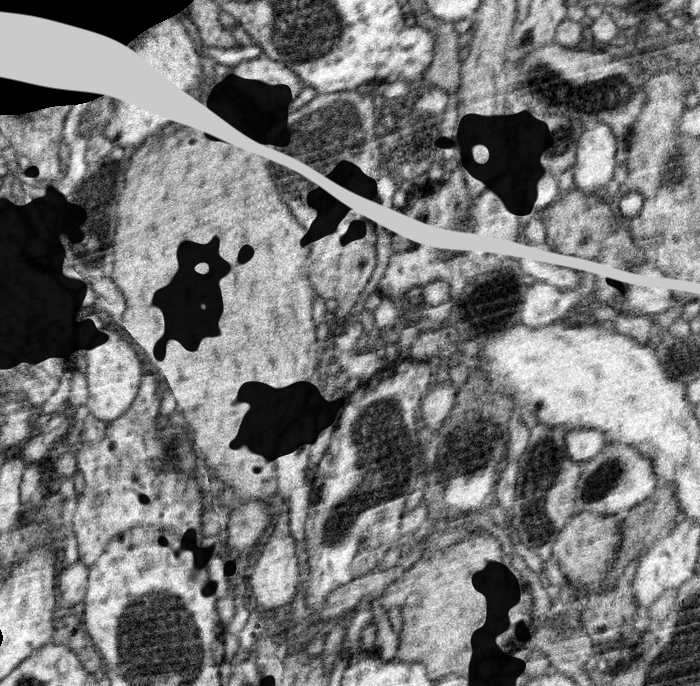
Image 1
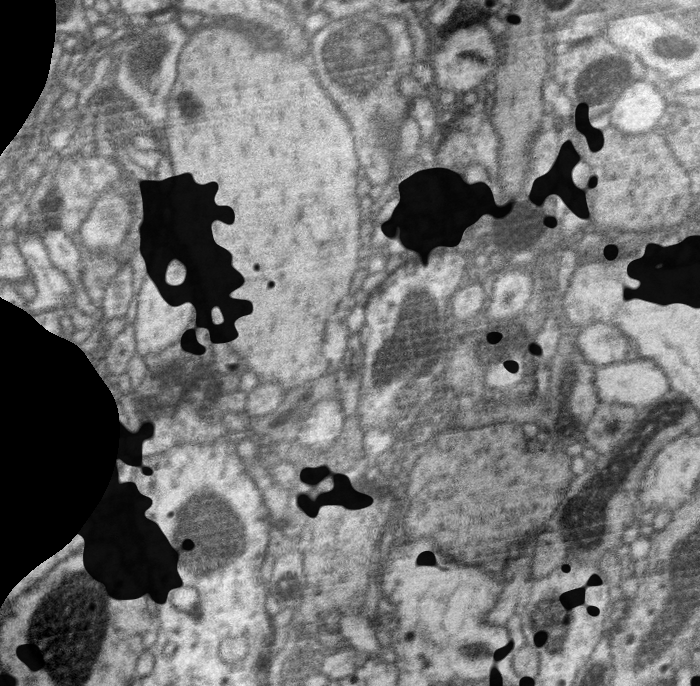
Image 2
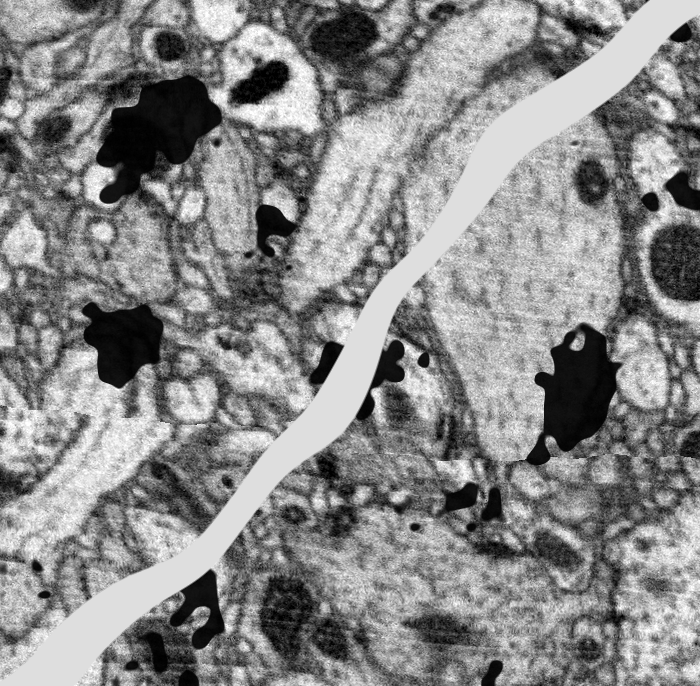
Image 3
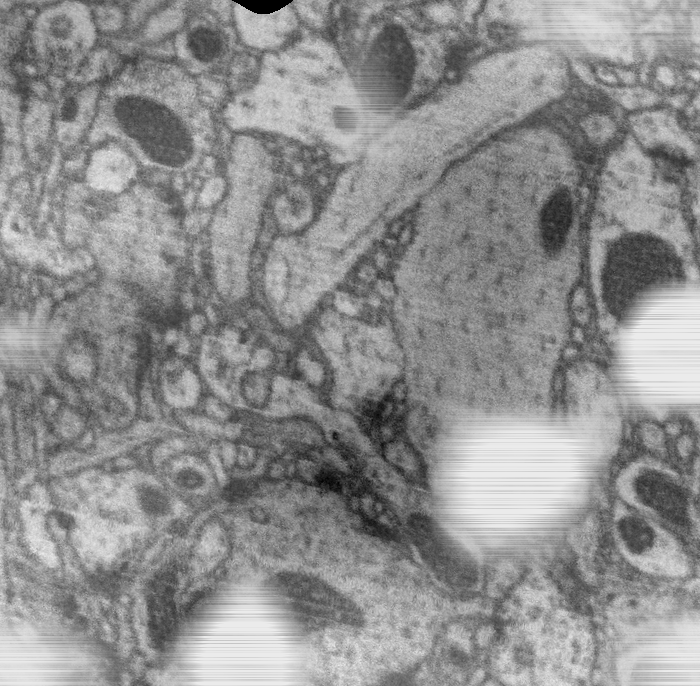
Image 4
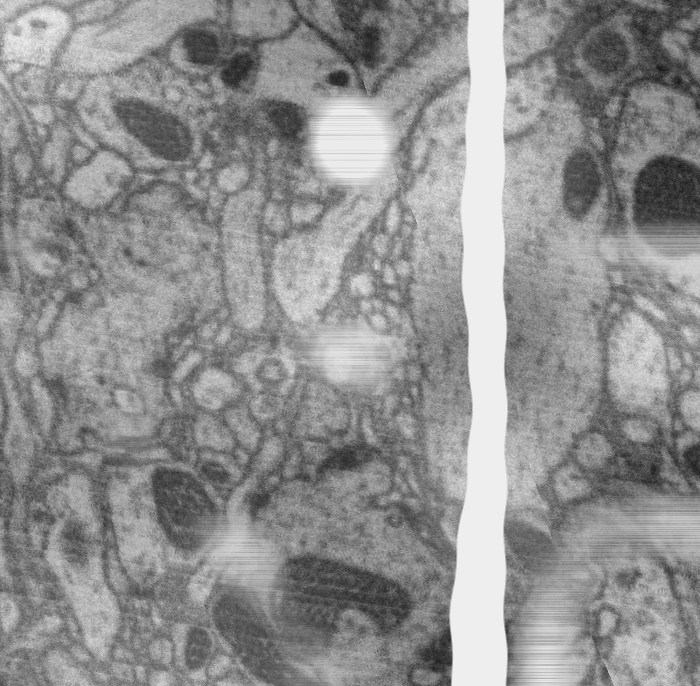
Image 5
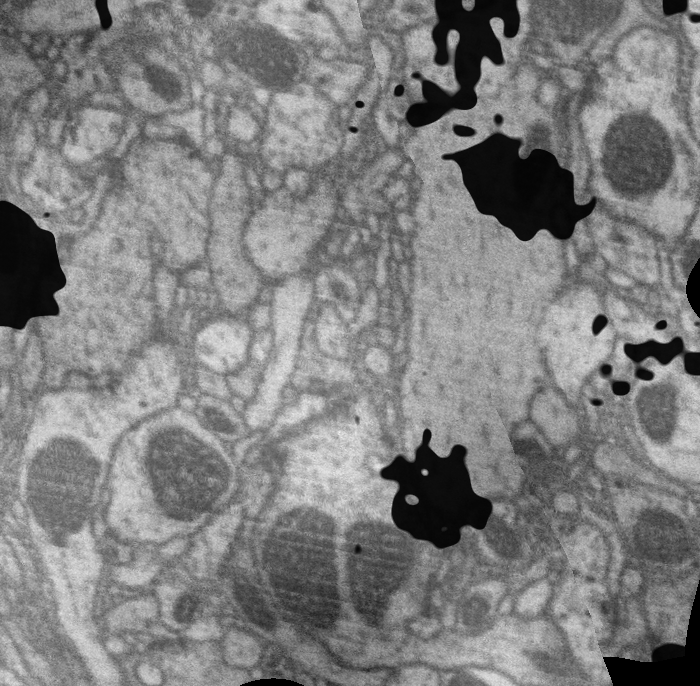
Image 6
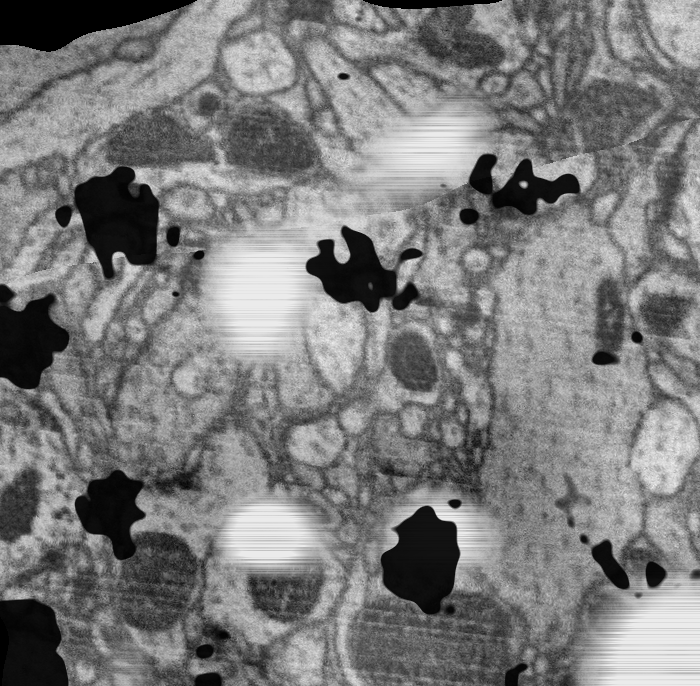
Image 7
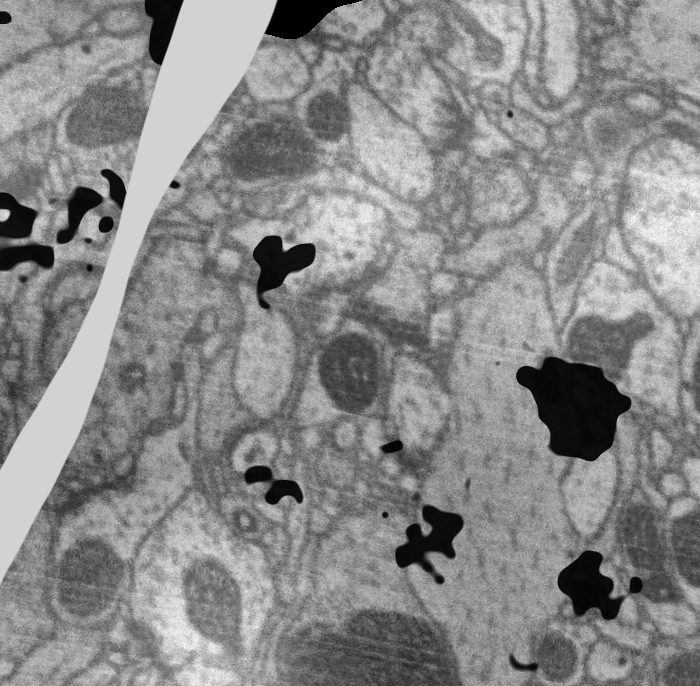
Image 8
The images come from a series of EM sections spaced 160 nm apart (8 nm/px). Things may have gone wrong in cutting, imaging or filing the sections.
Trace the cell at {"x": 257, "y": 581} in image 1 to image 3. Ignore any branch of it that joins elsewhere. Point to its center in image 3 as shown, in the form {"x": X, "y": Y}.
{"x": 530, "y": 481}

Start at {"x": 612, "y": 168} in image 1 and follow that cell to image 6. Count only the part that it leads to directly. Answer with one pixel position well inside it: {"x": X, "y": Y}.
{"x": 93, "y": 130}

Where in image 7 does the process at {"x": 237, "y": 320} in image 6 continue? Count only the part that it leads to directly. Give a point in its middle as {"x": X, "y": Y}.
{"x": 317, "y": 443}

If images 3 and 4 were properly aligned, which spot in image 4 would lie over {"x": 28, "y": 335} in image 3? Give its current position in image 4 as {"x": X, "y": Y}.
{"x": 21, "y": 300}

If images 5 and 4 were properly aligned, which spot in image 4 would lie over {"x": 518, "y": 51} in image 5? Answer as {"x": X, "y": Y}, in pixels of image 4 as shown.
{"x": 500, "y": 113}

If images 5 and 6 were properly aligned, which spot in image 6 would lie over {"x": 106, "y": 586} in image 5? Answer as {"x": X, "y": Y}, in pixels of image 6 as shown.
{"x": 85, "y": 528}

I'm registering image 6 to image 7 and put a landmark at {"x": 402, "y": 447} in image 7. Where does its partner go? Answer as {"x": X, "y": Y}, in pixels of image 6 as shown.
{"x": 322, "y": 366}

